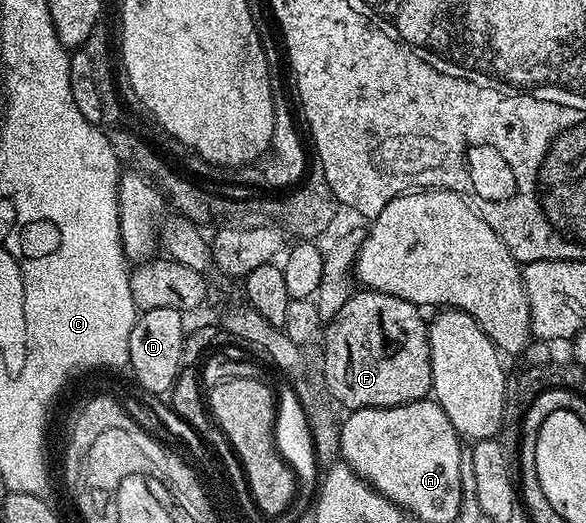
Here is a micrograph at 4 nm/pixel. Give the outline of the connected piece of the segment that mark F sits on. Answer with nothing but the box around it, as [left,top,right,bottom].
[321,289,431,411]

